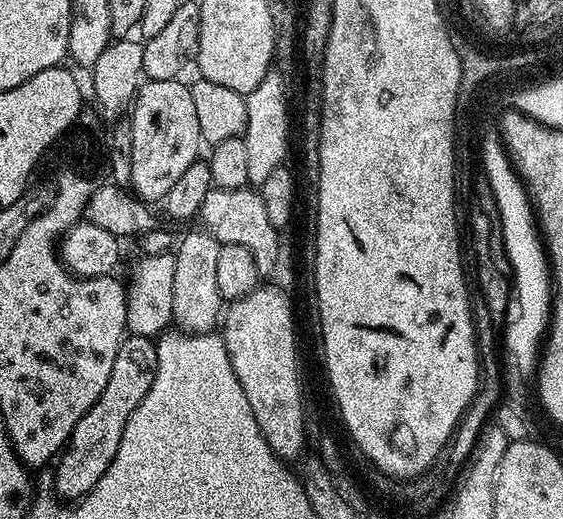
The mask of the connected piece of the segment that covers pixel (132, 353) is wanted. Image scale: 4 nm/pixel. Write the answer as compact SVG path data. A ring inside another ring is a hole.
M126 335L125 341L119 346L119 354L115 354L111 378L107 378L103 394L99 394L89 413L75 422L69 443L56 461L57 473L51 477L51 483L62 501L76 502L88 496L95 482L107 474L107 466L111 466L119 450L119 442L123 442L123 426L127 426L127 418L135 414L135 406L147 398L147 390L151 390L151 382L155 382L156 369L156 343L148 335Z

